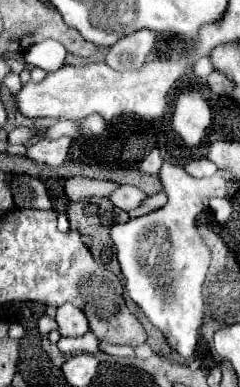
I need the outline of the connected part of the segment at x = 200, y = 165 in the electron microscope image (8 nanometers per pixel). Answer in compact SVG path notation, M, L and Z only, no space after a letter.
M192 159L184 165L184 169L192 177L210 177L218 171L218 167L214 163L210 163L208 159Z

